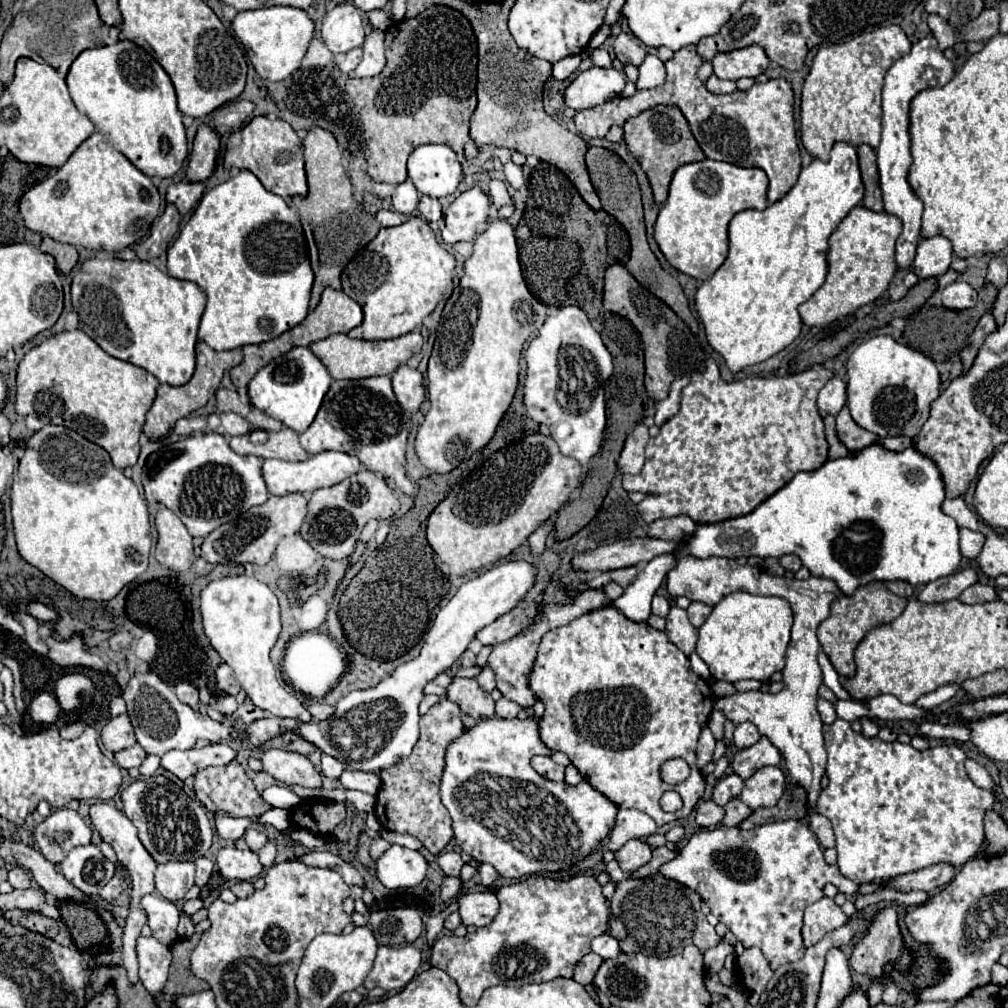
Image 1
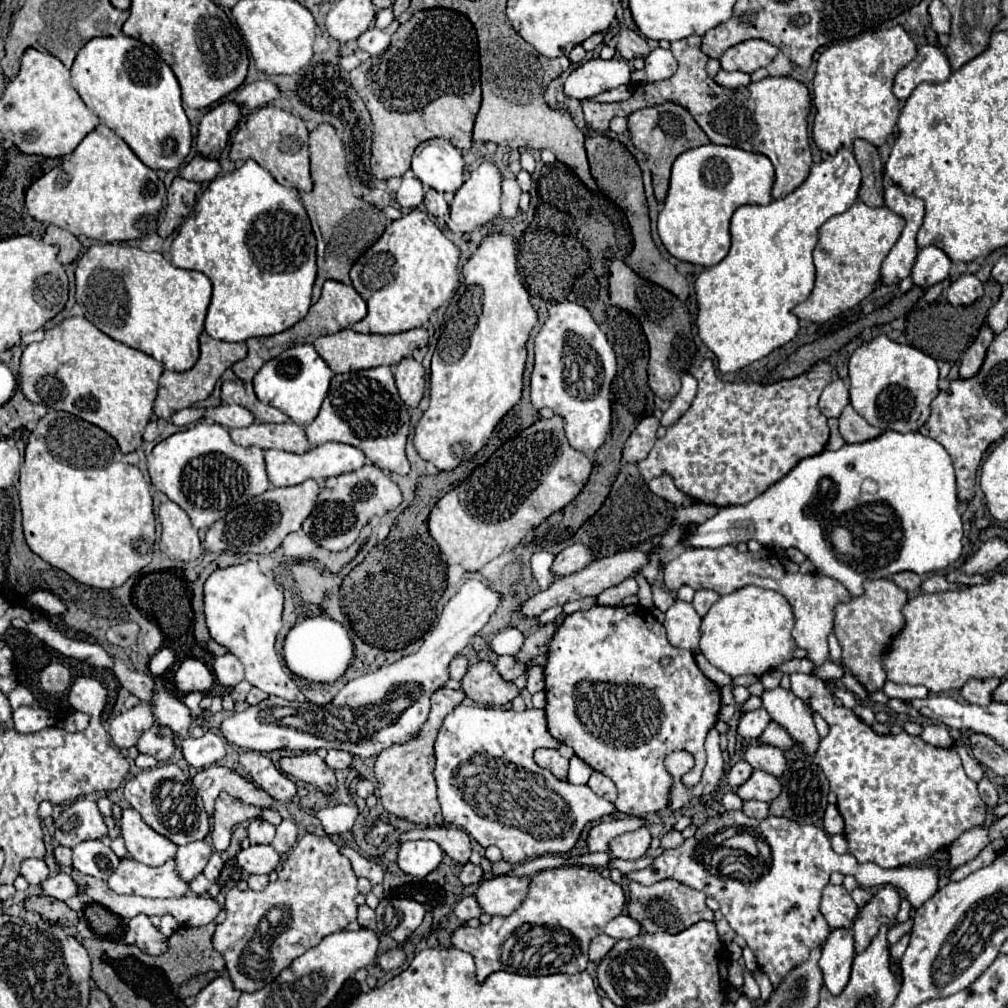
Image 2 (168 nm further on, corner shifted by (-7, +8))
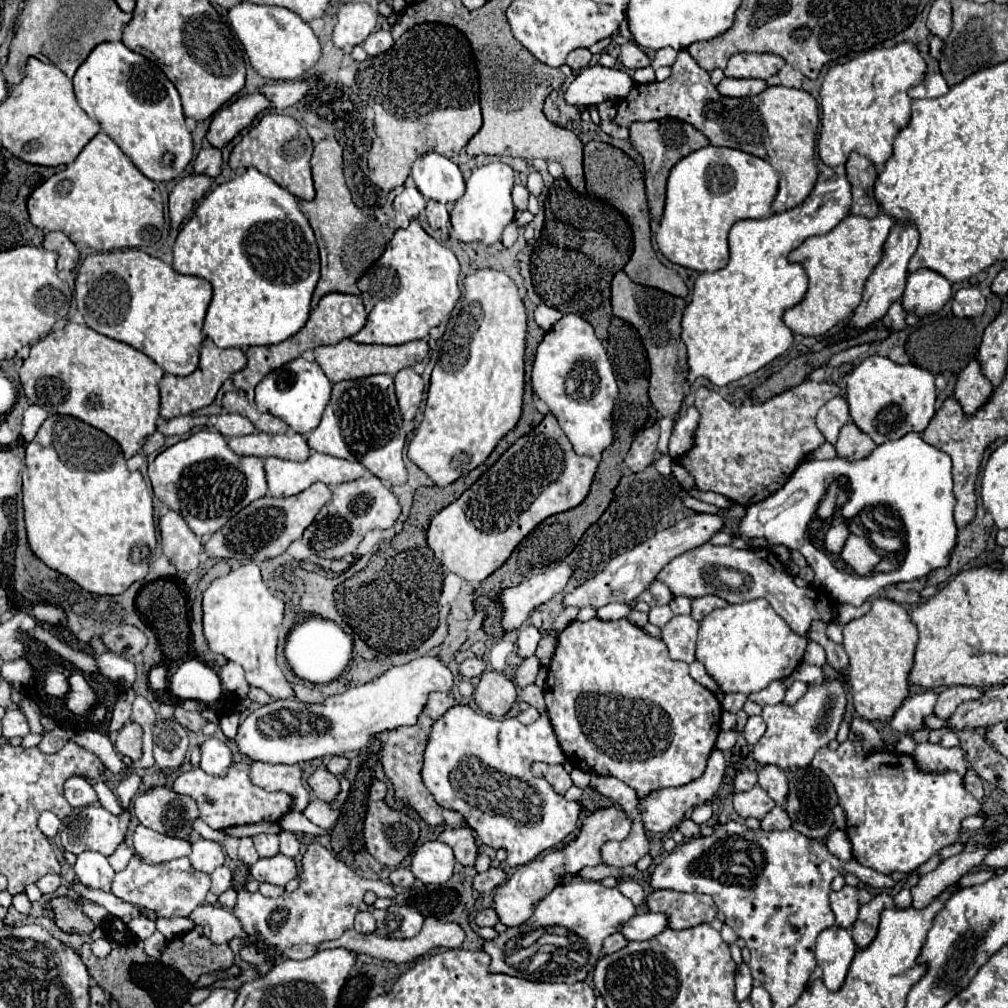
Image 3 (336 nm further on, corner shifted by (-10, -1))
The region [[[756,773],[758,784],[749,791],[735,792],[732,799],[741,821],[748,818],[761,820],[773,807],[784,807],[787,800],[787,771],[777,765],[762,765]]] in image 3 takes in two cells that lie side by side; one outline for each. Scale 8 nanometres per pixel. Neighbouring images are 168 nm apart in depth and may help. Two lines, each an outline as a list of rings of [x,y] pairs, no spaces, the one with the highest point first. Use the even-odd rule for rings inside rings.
[[[762,765],[757,770],[758,785],[761,785],[778,807],[784,807],[788,788],[787,771],[777,765]]]
[[[755,784],[749,791],[735,792],[732,802],[741,821],[748,818],[761,820],[768,811],[776,807],[776,803],[769,797],[767,791],[758,784]]]

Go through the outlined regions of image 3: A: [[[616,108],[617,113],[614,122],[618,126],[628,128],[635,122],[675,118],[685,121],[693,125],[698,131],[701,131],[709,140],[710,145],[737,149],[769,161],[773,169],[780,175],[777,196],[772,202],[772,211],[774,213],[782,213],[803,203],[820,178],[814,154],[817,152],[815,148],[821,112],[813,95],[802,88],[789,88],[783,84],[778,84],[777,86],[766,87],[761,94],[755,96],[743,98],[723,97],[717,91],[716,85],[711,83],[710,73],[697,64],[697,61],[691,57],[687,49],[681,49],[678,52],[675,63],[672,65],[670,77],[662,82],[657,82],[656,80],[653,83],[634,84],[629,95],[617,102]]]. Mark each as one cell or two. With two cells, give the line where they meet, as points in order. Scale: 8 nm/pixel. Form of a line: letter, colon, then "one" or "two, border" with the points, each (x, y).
A: one

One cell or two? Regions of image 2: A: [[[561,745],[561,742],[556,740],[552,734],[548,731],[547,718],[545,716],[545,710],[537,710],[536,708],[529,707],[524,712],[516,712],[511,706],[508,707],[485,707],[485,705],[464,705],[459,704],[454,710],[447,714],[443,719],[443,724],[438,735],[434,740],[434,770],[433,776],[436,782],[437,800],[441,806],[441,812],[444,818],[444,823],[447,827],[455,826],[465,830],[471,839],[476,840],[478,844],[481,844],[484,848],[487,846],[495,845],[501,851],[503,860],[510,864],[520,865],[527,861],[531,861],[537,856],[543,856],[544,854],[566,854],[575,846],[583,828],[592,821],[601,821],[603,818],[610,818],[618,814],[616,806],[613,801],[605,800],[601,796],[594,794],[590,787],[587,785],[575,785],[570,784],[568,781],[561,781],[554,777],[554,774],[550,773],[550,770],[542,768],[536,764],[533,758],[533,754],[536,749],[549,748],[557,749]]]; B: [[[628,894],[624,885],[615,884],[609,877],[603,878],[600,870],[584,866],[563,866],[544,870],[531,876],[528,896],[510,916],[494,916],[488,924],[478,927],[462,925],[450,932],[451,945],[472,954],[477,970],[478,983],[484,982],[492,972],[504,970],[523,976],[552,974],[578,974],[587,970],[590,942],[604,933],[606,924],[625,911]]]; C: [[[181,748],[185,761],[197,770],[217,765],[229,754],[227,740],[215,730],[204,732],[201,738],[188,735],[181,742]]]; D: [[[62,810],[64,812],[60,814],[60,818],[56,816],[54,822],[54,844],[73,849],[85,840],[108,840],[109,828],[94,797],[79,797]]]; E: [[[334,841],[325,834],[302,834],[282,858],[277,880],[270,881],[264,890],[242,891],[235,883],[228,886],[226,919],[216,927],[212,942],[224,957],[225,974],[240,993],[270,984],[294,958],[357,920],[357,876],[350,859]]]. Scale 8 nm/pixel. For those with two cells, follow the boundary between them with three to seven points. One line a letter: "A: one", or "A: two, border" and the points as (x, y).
A: one
B: one
C: one
D: one
E: one

